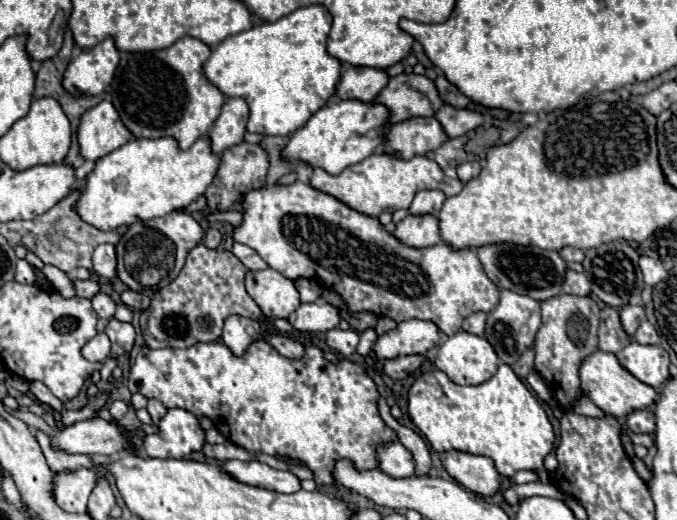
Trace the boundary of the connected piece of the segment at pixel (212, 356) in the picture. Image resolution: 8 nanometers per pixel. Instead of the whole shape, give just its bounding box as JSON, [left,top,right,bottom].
[129,340,397,486]

